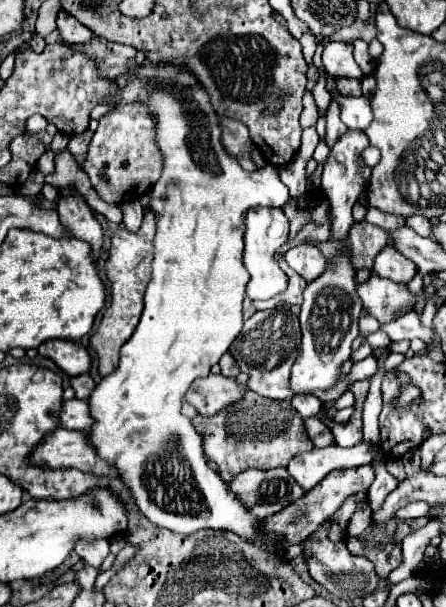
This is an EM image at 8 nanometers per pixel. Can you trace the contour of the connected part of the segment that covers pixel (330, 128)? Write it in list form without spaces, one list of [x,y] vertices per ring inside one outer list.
[[[331,100],[329,108],[327,108],[327,134],[325,134],[325,142],[329,148],[333,148],[335,140],[339,140],[339,136],[343,136],[347,132],[347,126],[341,122],[339,118],[339,104],[335,100]]]

